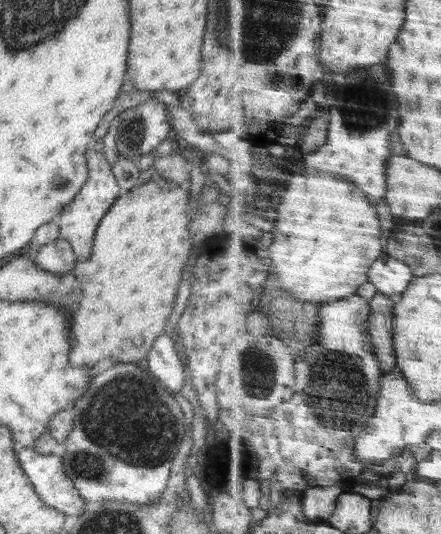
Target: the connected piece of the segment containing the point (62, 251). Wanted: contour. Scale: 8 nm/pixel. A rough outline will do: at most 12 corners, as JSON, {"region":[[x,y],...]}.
{"region":[[59,237],[40,245],[33,261],[43,271],[65,275],[78,257]]}

